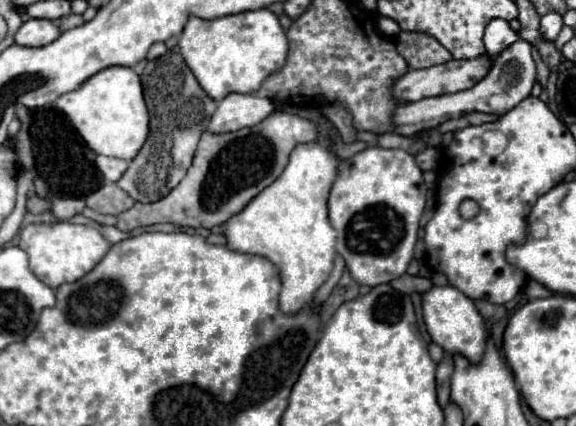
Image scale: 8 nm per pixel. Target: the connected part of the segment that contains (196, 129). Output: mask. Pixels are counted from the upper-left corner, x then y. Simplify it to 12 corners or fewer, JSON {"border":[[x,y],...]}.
{"border":[[179,53],[141,83],[149,137],[117,185],[153,203],[185,177],[217,103]]}

